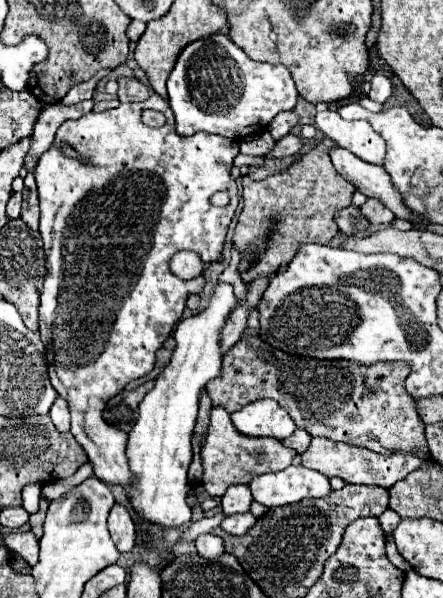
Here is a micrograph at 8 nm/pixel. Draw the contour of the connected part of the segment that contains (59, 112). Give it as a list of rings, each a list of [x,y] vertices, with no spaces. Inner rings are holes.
[[[84,100],[84,102],[78,102],[78,104],[72,104],[72,106],[64,106],[62,102],[56,102],[56,104],[48,104],[42,108],[36,124],[34,124],[34,132],[32,132],[32,146],[26,154],[26,160],[24,160],[24,168],[28,172],[34,170],[34,166],[38,164],[40,156],[52,146],[54,142],[54,136],[56,136],[56,130],[60,128],[62,122],[70,120],[70,118],[80,118],[84,116],[86,112],[90,112],[94,106],[92,100]]]

